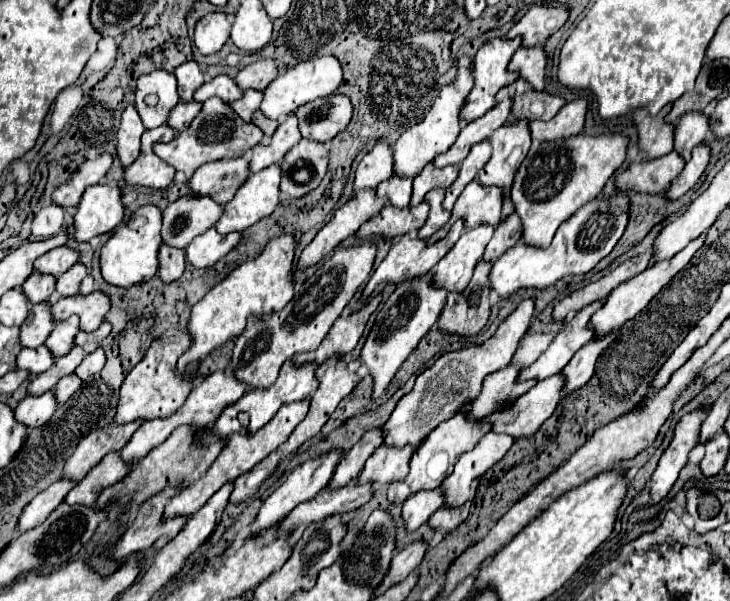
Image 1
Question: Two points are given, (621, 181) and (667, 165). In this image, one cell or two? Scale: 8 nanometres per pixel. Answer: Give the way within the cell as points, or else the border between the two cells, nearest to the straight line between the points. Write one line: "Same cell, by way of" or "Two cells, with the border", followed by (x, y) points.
Same cell, by way of (645, 175)

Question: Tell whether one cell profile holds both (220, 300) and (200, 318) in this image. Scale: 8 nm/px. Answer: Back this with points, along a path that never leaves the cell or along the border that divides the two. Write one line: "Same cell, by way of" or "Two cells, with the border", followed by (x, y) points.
Same cell, by way of (209, 308)

